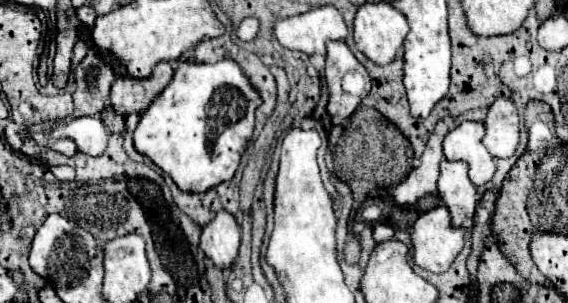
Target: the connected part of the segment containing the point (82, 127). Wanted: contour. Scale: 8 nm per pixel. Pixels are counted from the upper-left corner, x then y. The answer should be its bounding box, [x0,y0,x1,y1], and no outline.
[51,116,109,156]

